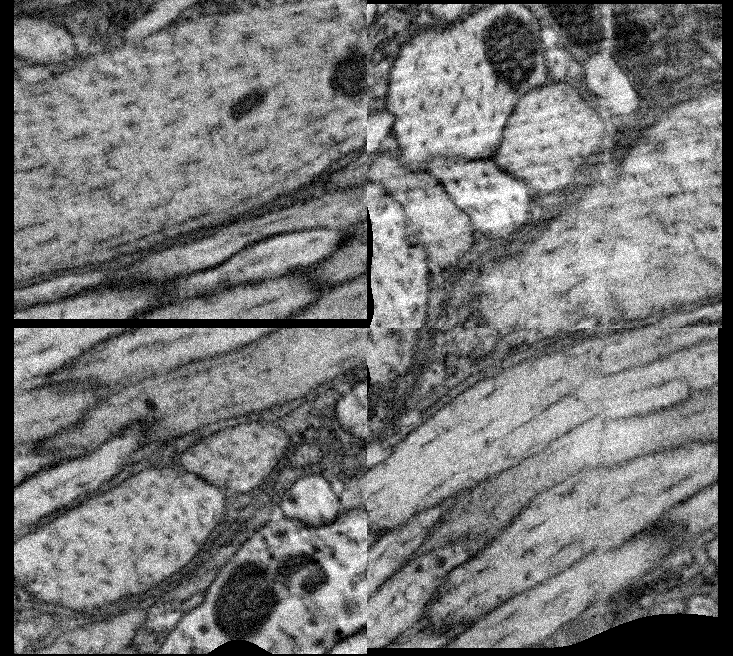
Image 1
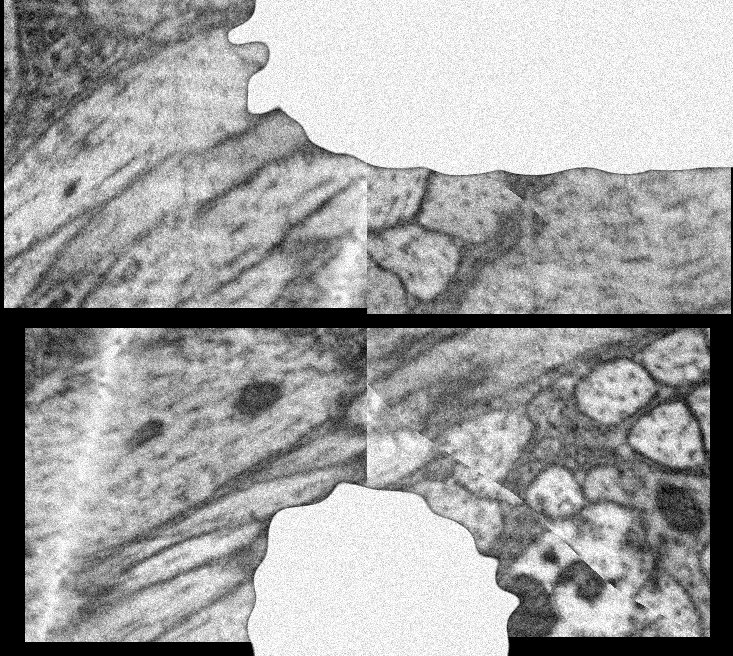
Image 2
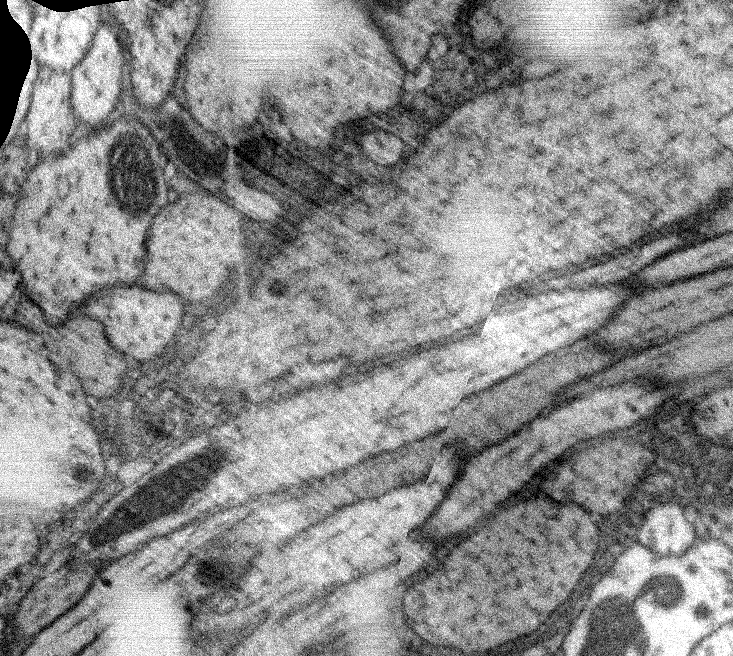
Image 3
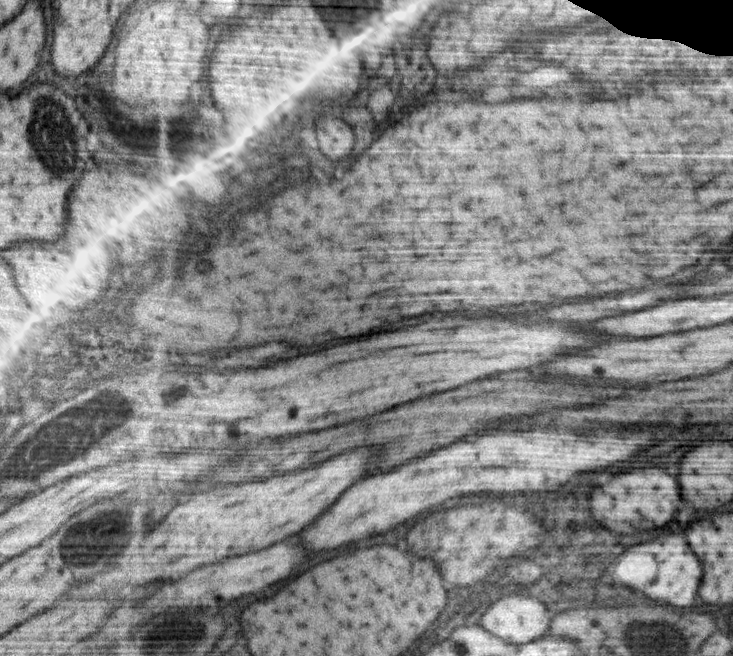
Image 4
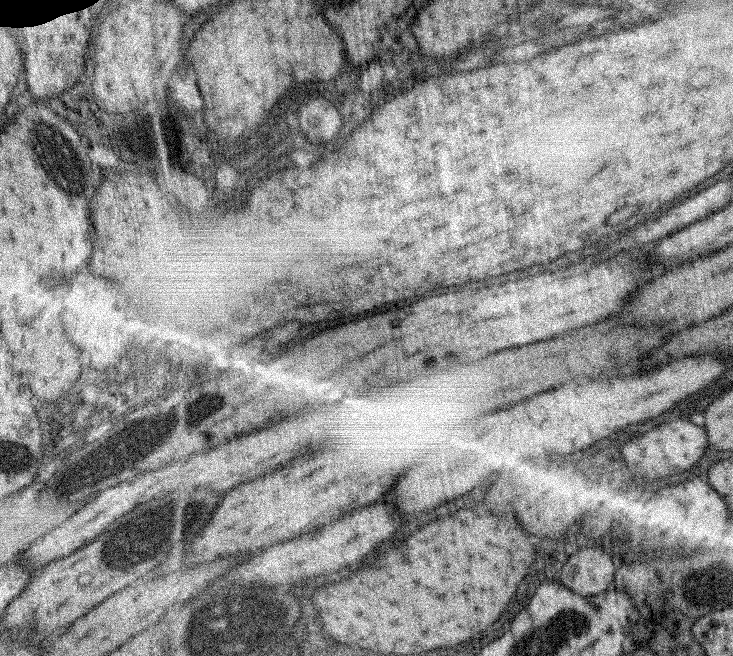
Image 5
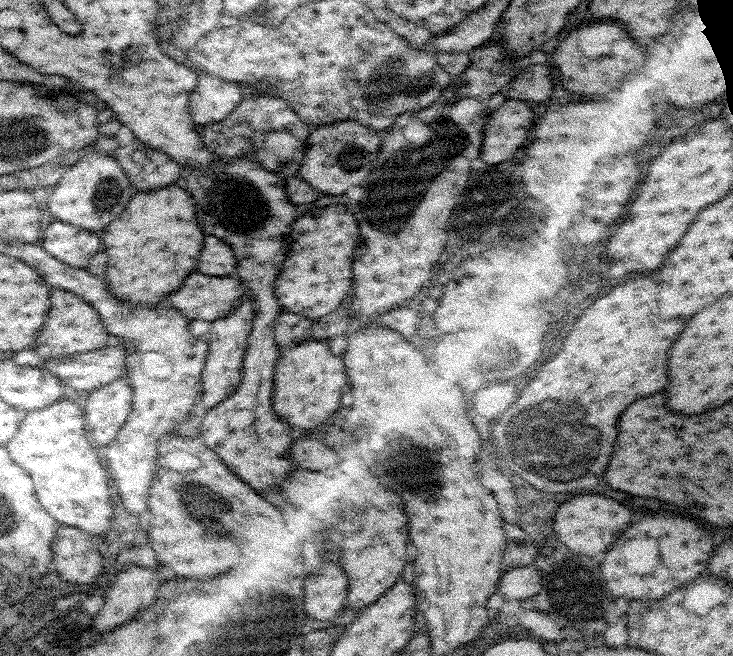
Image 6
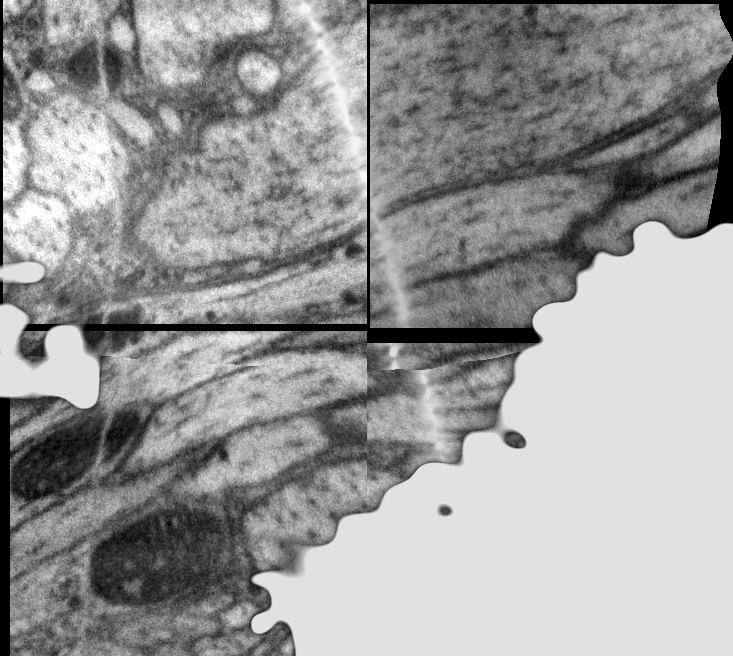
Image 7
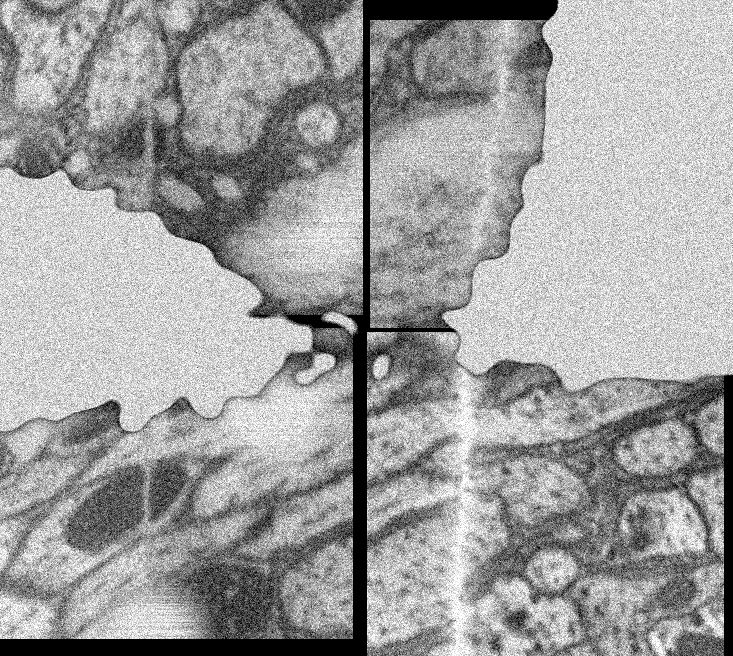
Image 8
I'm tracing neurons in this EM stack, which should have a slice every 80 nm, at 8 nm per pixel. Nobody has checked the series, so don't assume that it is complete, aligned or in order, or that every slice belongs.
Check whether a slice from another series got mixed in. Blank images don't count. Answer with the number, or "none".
6

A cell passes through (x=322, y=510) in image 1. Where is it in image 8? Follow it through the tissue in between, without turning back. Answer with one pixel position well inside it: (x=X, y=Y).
(x=554, y=570)

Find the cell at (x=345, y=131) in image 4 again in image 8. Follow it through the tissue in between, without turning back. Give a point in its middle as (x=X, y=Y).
(x=319, y=124)

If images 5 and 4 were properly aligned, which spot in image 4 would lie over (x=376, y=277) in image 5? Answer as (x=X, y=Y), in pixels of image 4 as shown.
(x=381, y=296)

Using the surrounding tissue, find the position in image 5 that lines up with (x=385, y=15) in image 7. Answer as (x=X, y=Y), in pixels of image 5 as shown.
(x=446, y=82)

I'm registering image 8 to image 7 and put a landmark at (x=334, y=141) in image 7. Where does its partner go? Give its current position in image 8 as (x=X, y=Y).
(x=408, y=224)

